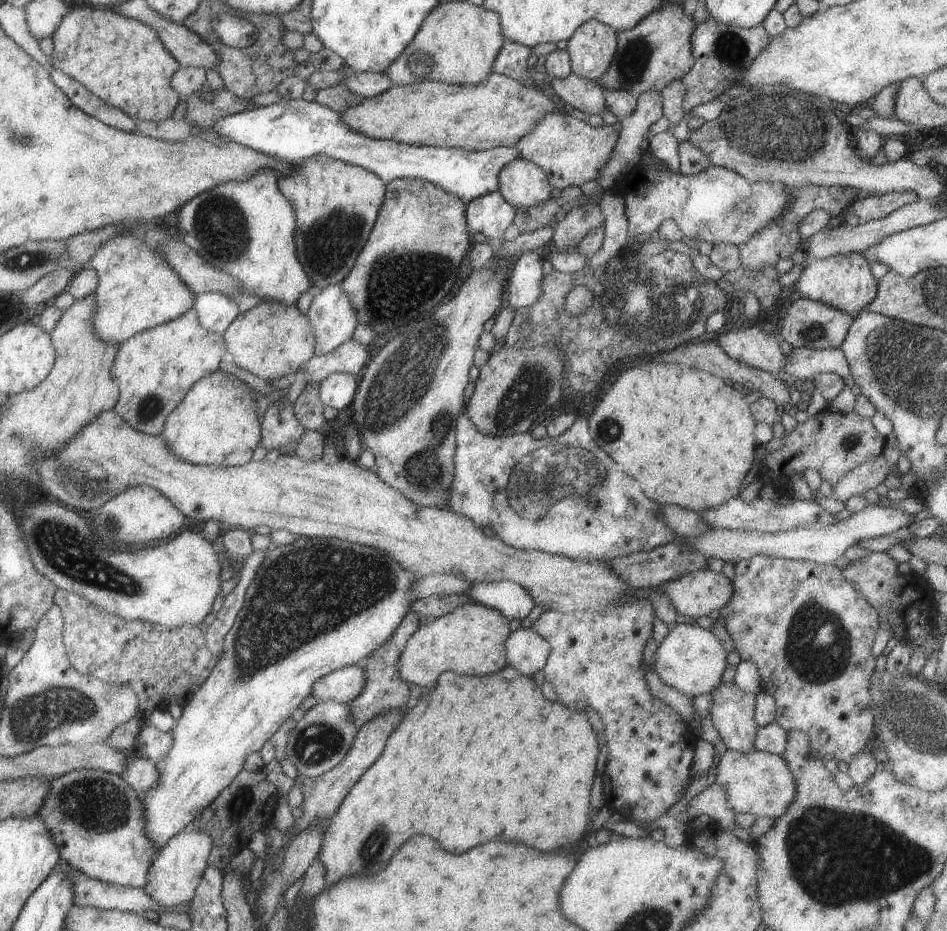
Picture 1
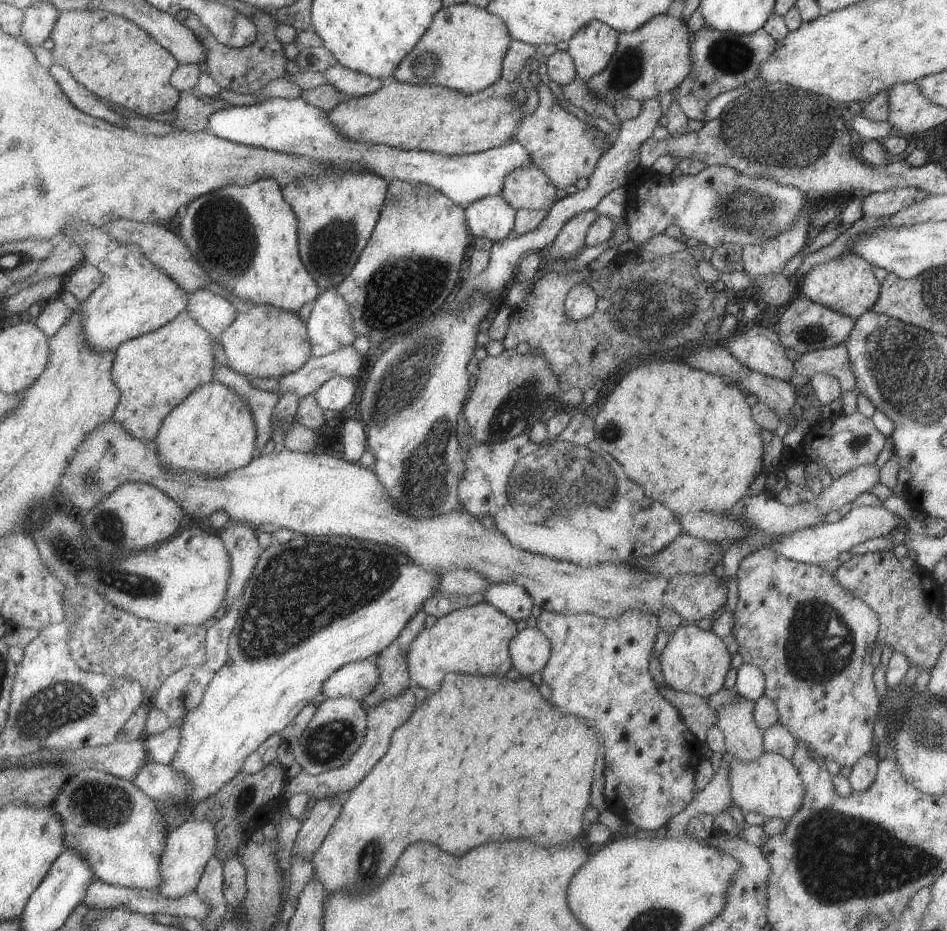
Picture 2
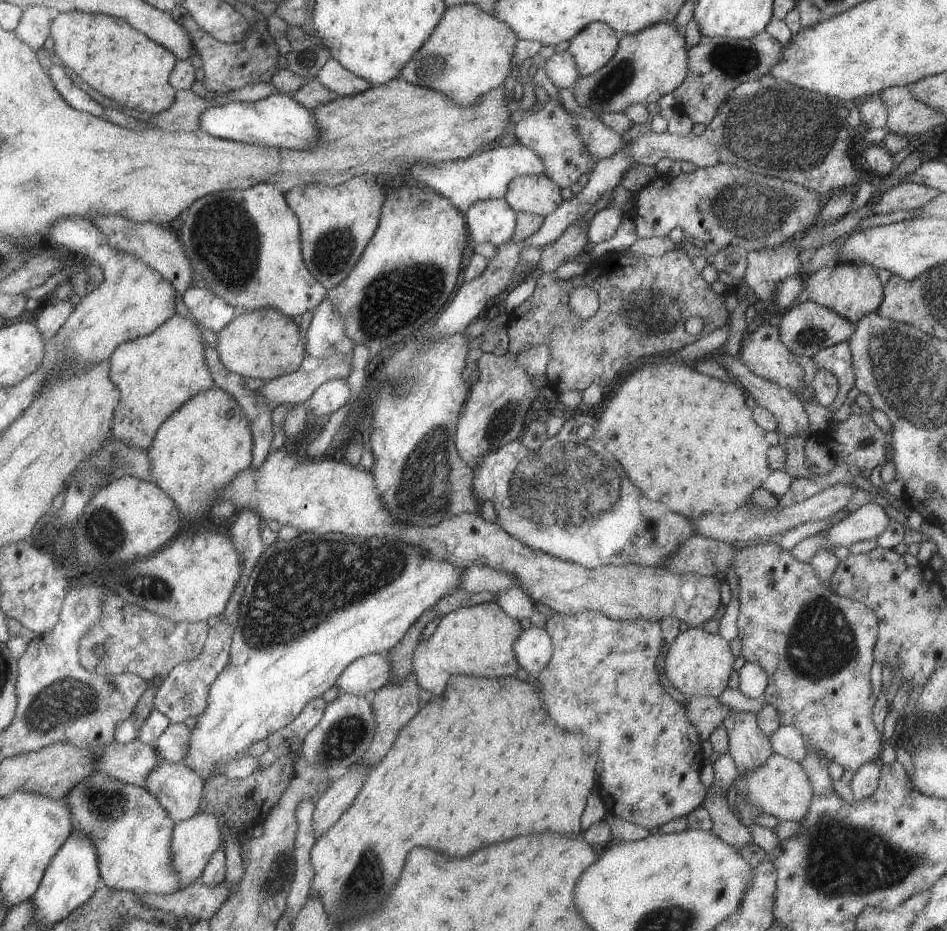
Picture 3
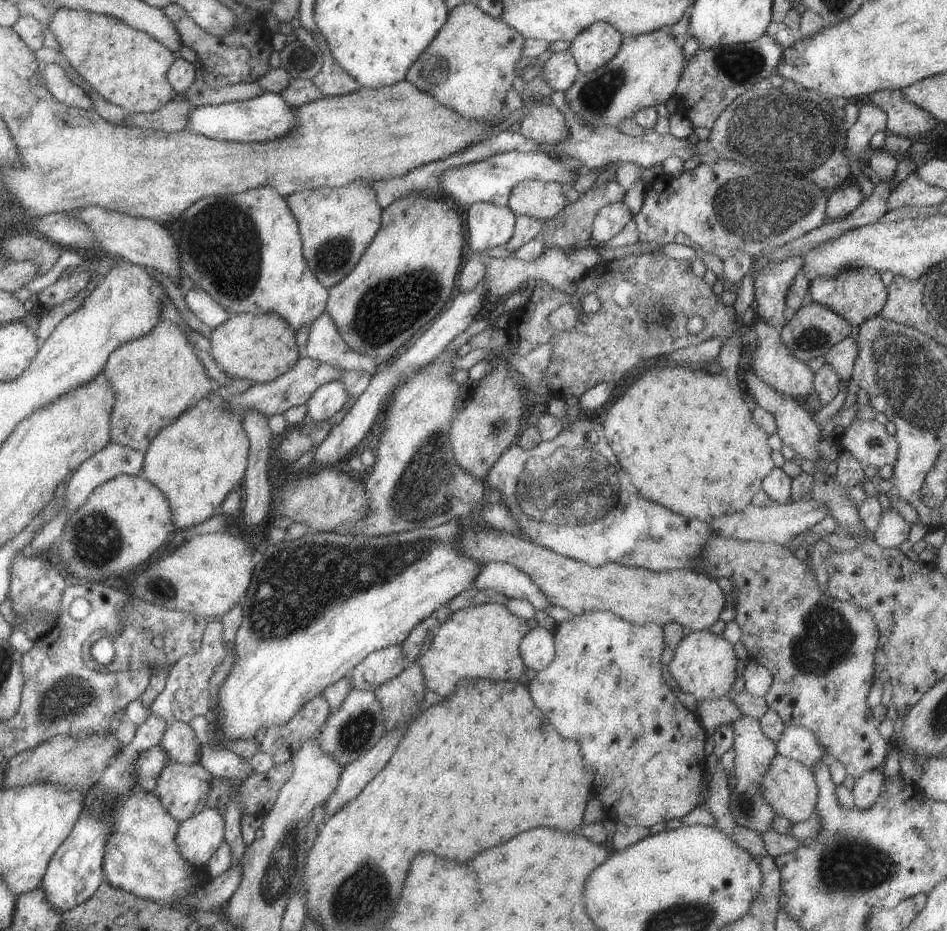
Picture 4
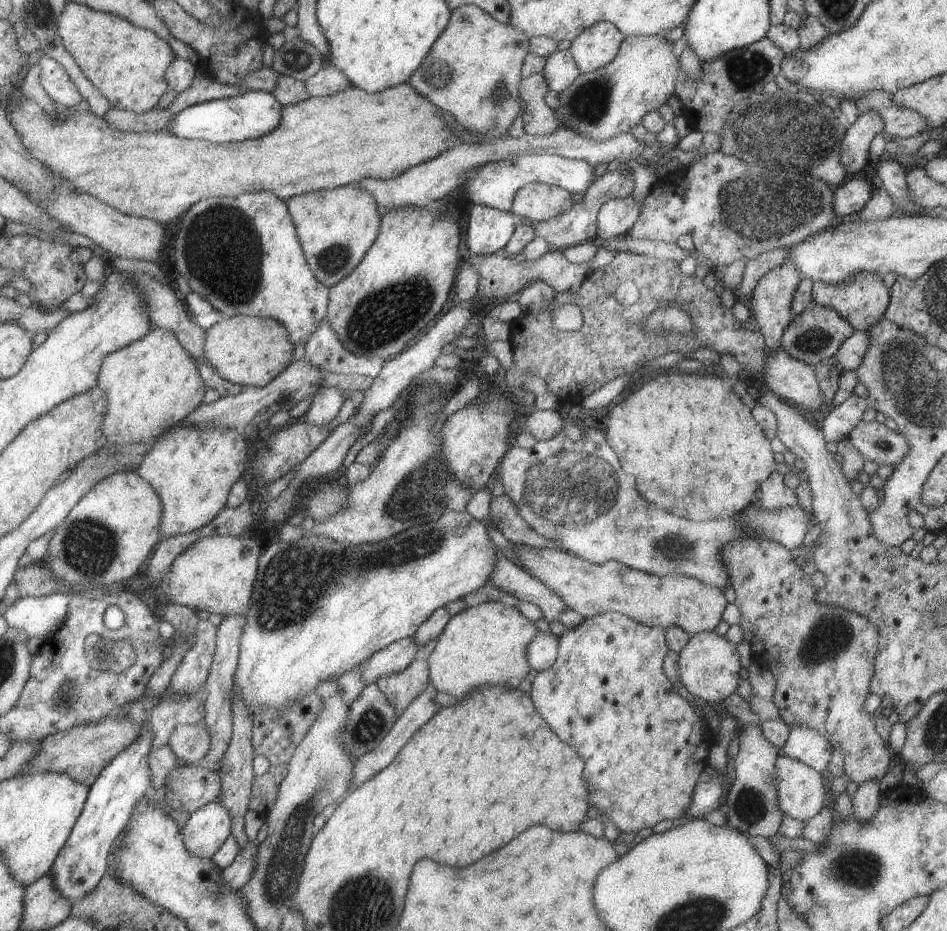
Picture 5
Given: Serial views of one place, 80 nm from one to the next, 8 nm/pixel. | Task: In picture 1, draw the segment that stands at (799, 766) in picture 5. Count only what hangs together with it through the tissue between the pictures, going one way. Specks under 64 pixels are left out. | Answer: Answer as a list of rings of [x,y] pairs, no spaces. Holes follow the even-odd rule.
[[[726,749],[719,758],[715,782],[723,786],[723,792],[727,794],[727,806],[731,806],[735,813],[750,813],[755,817],[774,819],[783,816],[795,798],[795,778],[785,760],[779,755],[755,749],[749,752]]]

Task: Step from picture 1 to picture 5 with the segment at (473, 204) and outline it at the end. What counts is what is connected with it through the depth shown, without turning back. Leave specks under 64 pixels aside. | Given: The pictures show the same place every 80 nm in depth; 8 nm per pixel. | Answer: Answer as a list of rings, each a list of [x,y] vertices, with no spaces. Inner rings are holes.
[[[473,205],[467,214],[467,248],[472,255],[491,255],[503,249],[520,218],[483,205]]]

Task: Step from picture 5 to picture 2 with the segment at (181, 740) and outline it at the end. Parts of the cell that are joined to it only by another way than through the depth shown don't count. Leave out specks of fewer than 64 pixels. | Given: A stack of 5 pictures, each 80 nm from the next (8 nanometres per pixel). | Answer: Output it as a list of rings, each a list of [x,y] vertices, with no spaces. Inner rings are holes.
[[[175,725],[158,733],[142,736],[143,750],[147,753],[149,760],[167,765],[178,747],[179,728]]]

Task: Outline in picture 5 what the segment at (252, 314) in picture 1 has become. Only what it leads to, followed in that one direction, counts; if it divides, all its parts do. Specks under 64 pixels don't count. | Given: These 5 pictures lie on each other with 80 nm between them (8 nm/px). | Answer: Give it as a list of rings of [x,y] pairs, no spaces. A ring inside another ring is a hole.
[[[224,318],[203,334],[203,358],[220,378],[242,387],[266,386],[291,363],[293,348],[283,326],[271,318]]]

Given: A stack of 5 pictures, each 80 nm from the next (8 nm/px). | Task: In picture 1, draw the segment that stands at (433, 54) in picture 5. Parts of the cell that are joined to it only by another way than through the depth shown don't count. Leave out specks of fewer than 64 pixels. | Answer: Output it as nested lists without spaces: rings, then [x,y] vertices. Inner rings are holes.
[[[466,1],[439,3],[421,22],[419,32],[407,48],[391,62],[384,74],[392,84],[411,85],[435,81],[459,86],[475,86],[493,73],[493,60],[503,48],[499,18],[495,12]]]

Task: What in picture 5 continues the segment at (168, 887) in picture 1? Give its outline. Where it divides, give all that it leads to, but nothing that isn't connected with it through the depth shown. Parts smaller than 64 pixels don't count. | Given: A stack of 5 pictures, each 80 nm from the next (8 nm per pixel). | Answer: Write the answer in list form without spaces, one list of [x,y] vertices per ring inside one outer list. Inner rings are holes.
[[[212,801],[191,812],[183,830],[183,846],[197,858],[209,858],[230,836],[231,816],[220,801]]]

